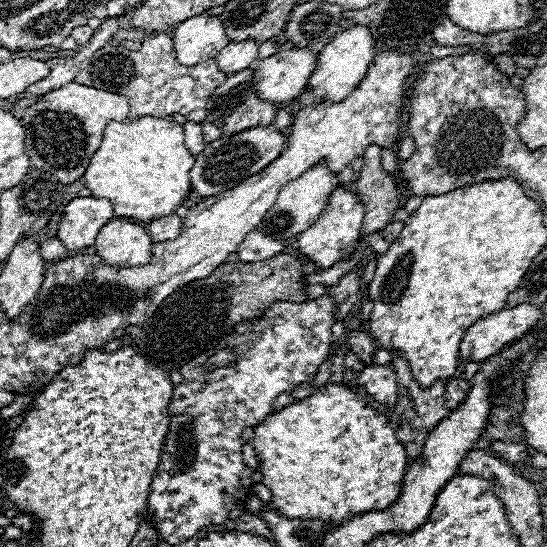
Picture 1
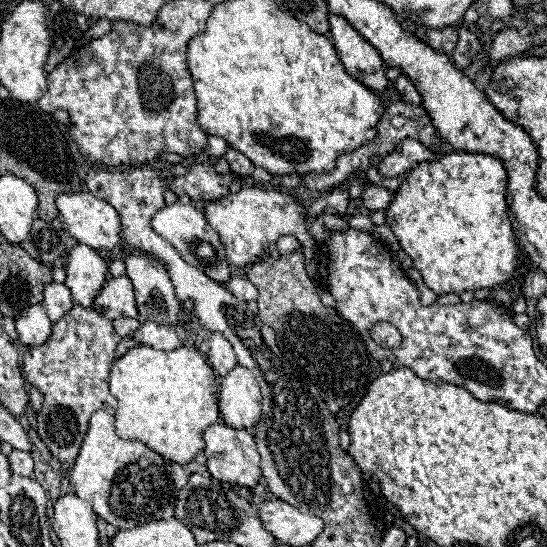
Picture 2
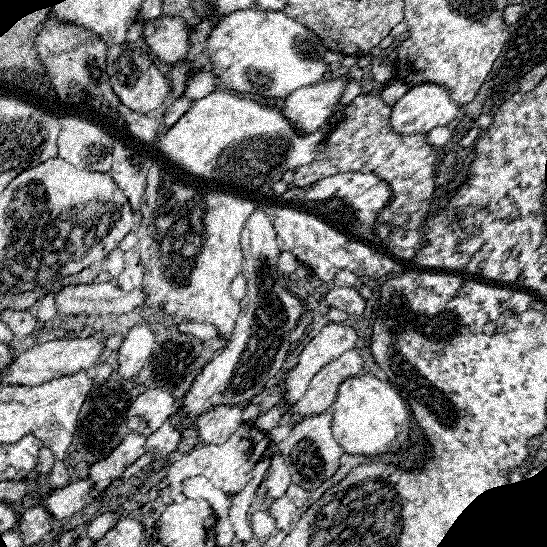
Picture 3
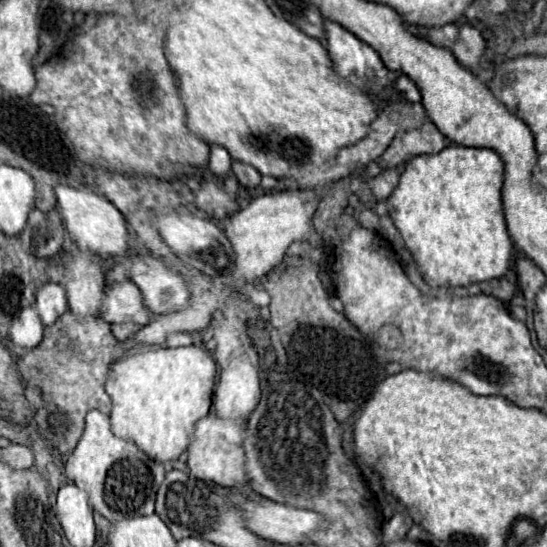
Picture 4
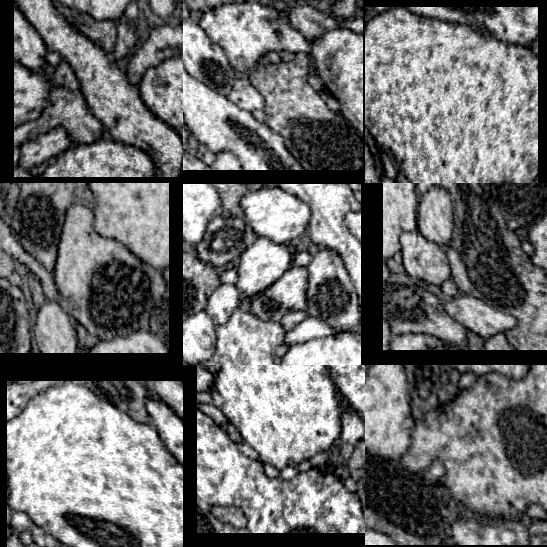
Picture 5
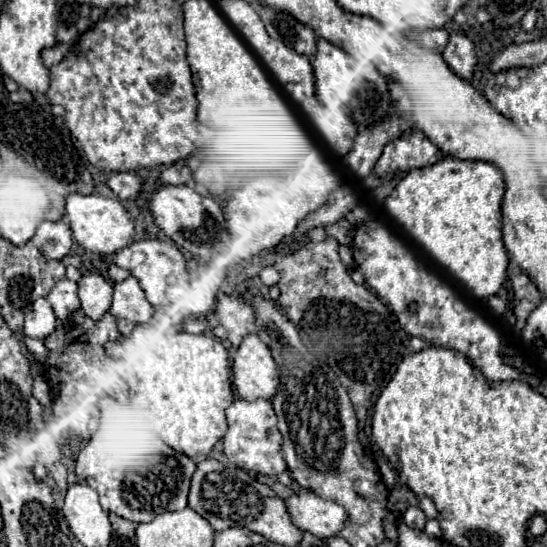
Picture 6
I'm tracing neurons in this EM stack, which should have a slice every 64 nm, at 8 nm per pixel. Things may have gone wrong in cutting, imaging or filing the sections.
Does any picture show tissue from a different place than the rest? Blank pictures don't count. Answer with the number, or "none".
3

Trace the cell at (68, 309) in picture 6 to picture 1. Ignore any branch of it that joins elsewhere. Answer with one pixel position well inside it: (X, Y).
(237, 57)

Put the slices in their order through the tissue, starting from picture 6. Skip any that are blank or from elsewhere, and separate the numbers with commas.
6, 4, 2, 5, 1

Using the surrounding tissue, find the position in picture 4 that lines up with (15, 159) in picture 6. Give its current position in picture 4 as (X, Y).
(5, 151)

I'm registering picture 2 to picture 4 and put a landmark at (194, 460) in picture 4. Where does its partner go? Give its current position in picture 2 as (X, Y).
(215, 463)

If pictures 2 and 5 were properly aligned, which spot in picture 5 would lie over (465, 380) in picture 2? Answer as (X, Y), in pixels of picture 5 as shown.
(465, 14)

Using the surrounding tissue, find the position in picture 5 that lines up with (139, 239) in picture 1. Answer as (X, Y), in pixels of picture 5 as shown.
(433, 209)

